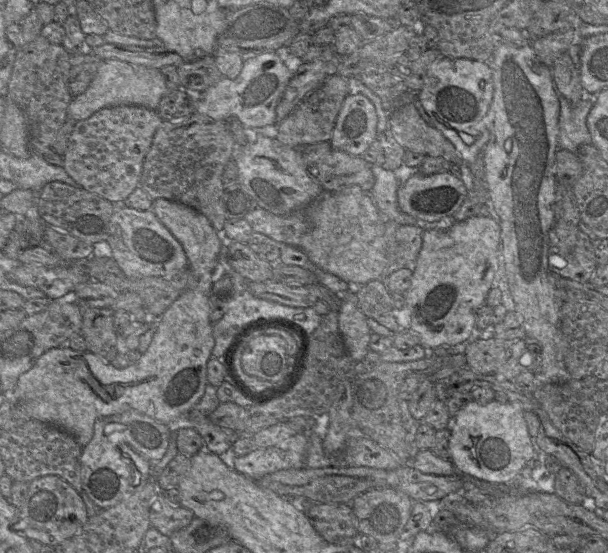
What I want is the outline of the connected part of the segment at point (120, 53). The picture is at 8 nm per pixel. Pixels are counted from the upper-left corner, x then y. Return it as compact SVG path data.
M103 44L91 49L91 54L101 60L115 59L129 64L145 66L160 70L166 66L178 67L186 62L177 53L166 49L163 45L152 48Z

